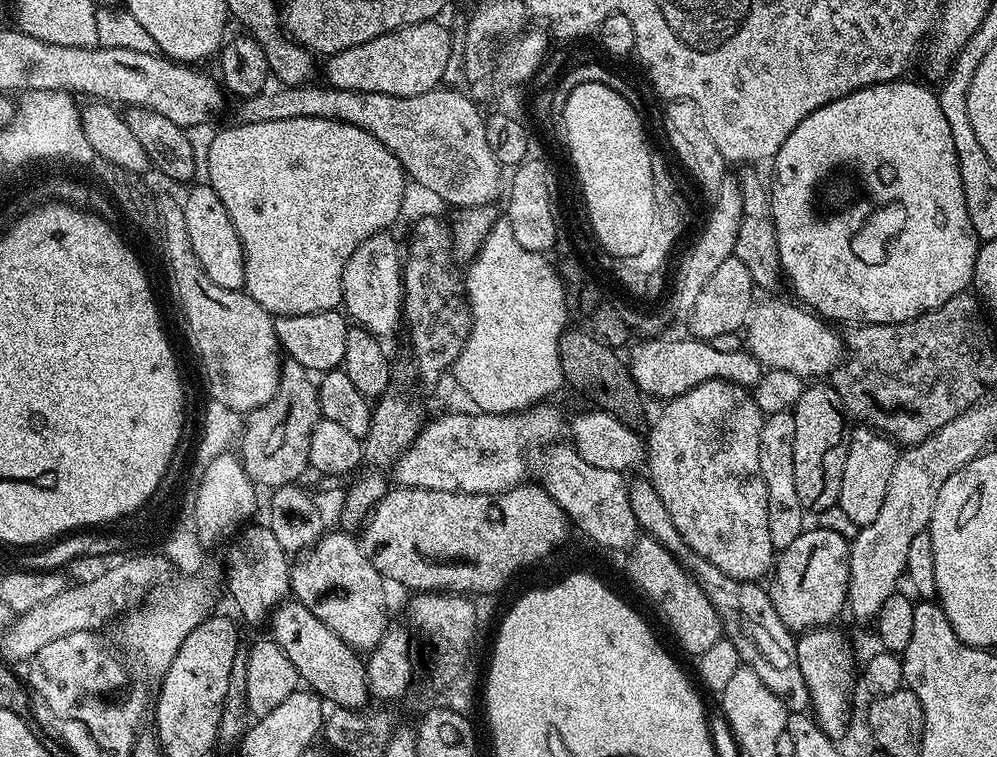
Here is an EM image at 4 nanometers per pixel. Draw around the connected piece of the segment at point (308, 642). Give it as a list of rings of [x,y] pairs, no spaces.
[[[295,598],[285,599],[277,604],[270,613],[271,620],[271,643],[283,650],[288,663],[294,666],[294,670],[298,670],[300,680],[308,683],[305,685],[321,701],[353,710],[363,709],[363,704],[369,703],[368,669],[361,653],[342,642],[342,638],[338,638],[338,634],[334,634],[334,630],[326,626],[326,622],[314,618],[314,614],[310,614],[310,610],[306,610],[306,606],[299,604]]]

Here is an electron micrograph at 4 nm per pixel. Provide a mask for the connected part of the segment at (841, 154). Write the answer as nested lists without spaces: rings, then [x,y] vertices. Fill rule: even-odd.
[[[908,79],[871,84],[869,88],[852,92],[814,110],[814,114],[798,122],[794,134],[790,134],[790,138],[782,142],[770,164],[772,213],[783,279],[792,283],[797,296],[795,299],[801,305],[807,306],[817,316],[837,325],[901,324],[908,319],[913,320],[965,291],[973,283],[976,275],[976,253],[980,251],[981,241],[970,222],[970,210],[966,210],[966,194],[962,190],[958,150],[954,146],[954,134],[950,134],[950,122],[946,122],[946,114],[942,114],[939,95],[933,89],[931,92],[927,88],[927,83],[915,84]]]

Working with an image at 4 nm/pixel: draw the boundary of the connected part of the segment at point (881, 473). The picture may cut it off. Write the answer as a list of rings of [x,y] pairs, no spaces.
[[[860,426],[849,435],[846,450],[846,466],[842,466],[842,490],[838,501],[841,512],[850,523],[863,526],[874,522],[882,510],[886,498],[886,486],[890,486],[890,474],[894,474],[894,462],[898,448],[883,432],[875,428]]]

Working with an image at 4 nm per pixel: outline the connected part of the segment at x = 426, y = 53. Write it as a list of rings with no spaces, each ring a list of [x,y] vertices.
[[[439,19],[370,38],[362,46],[342,50],[325,59],[325,83],[332,88],[360,93],[390,94],[392,97],[417,97],[437,87],[444,78],[454,37],[440,25]]]

